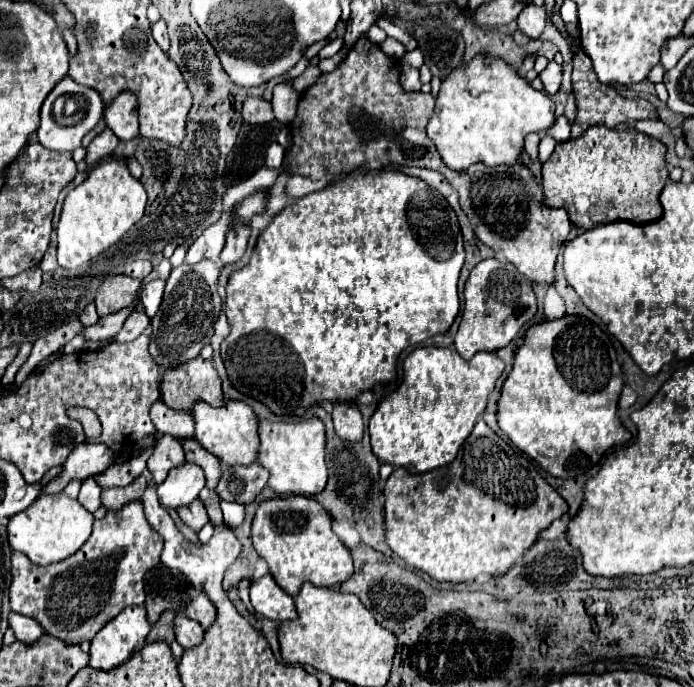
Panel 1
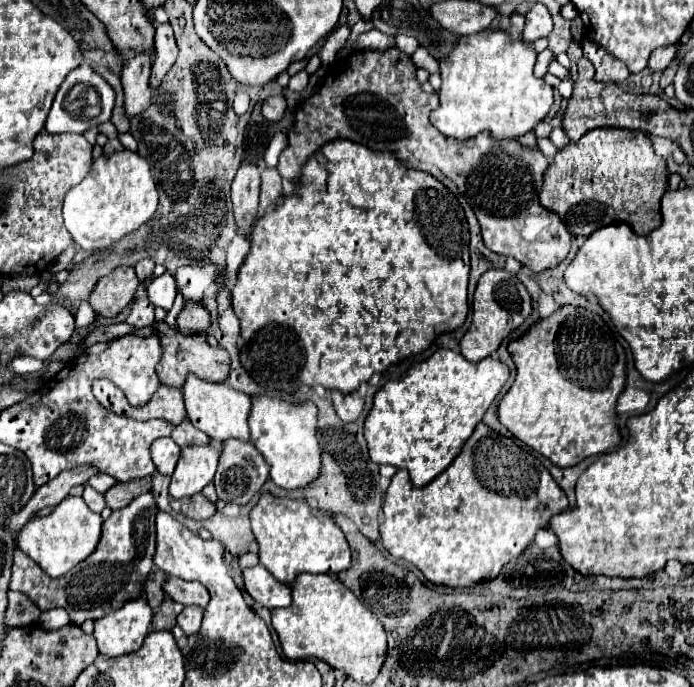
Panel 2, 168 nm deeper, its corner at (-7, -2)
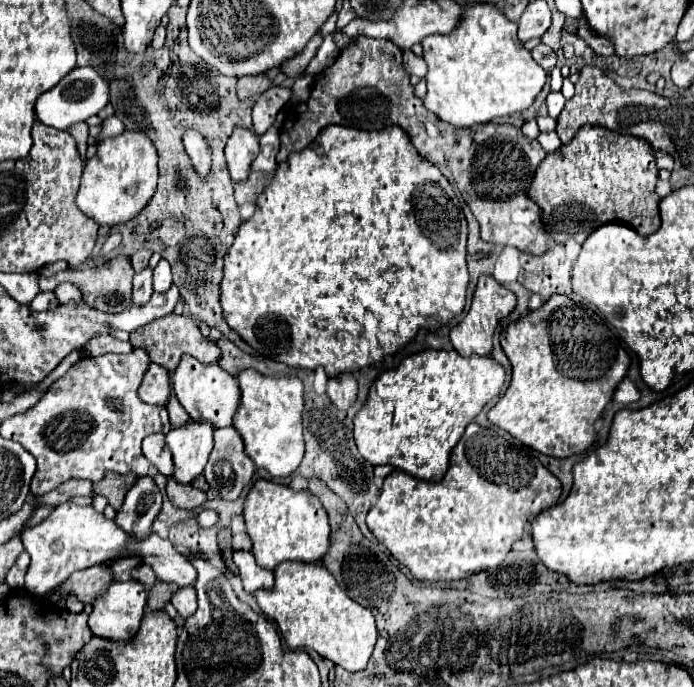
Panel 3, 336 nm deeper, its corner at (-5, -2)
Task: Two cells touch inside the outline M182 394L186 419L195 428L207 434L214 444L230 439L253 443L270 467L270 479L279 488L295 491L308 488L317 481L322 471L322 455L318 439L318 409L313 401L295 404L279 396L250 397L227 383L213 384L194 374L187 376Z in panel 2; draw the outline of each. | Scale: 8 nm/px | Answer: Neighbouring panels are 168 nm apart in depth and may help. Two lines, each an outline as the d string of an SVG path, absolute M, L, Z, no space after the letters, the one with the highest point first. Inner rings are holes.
M194 374L187 376L182 394L187 412L186 419L189 419L200 432L207 434L214 444L222 444L230 439L251 443L248 418L251 413L252 397L248 394L234 390L227 383L213 384L201 380Z
M254 396L248 425L251 443L267 462L270 479L279 488L295 491L308 488L317 481L322 471L322 455L318 439L318 409L313 401L295 404L279 396Z

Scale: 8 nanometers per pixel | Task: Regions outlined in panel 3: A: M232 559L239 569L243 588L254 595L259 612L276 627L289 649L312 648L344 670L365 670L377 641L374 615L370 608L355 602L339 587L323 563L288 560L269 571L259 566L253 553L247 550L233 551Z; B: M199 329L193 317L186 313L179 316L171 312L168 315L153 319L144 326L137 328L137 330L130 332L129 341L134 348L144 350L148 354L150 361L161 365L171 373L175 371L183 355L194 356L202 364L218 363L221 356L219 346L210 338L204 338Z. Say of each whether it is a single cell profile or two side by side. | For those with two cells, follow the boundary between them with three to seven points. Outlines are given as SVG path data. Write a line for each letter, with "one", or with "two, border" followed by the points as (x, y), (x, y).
A: two, border (272, 571), (272, 585), (269, 588), (260, 588), (252, 593)
B: one

